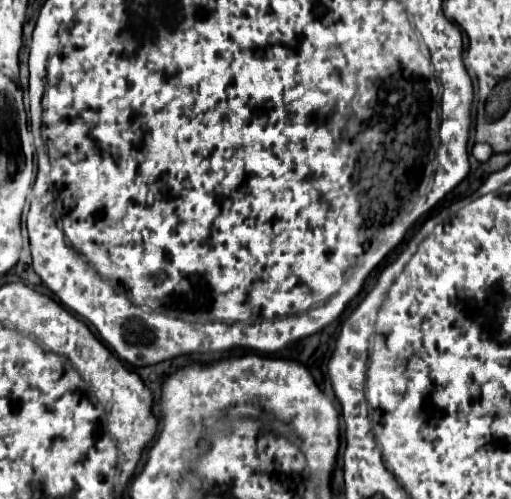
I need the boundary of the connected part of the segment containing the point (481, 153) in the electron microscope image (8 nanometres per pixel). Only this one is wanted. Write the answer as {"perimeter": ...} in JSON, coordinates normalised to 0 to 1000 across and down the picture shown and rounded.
{"perimeter":[[[932,287],[922,303],[922,311],[932,317],[937,325],[955,323],[963,309],[963,297],[951,287]]]}

